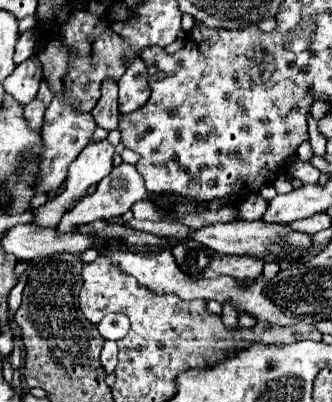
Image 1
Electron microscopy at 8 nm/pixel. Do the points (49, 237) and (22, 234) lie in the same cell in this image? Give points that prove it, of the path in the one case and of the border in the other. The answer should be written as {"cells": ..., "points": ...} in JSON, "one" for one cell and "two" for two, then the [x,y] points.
{"cells":"one","points":[[36,237]]}

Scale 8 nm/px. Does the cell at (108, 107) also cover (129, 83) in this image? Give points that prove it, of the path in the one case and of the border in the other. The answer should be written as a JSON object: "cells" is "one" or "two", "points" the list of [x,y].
{"cells":"two","points":[[117,83],[119,88],[117,101],[119,104],[118,112],[120,116]]}

